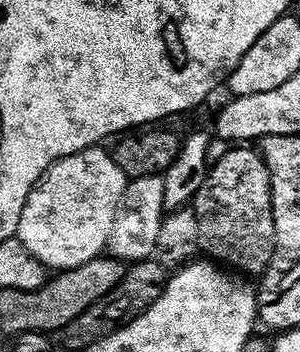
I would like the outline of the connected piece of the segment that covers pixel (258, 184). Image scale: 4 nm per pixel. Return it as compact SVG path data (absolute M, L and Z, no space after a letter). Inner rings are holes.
M255 147L233 148L236 148L233 152L211 165L206 182L194 201L200 252L237 273L245 272L240 273L245 277L260 278L270 266L276 249L272 179L268 163L257 149L256 152L252 149Z

